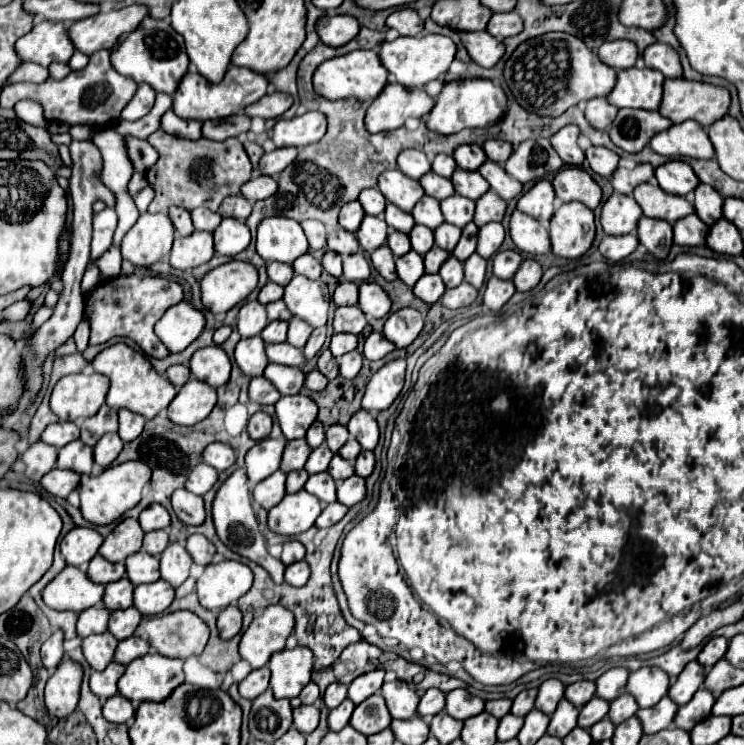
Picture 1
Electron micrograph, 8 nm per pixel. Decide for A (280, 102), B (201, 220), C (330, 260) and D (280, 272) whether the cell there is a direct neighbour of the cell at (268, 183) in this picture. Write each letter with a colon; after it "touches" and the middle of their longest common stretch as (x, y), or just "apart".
A: apart
B: apart
C: apart
D: apart

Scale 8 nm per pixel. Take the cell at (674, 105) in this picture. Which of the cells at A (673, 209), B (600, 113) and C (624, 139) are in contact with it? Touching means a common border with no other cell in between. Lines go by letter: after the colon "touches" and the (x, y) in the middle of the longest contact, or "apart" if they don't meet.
A: apart
B: apart
C: touches (666, 117)

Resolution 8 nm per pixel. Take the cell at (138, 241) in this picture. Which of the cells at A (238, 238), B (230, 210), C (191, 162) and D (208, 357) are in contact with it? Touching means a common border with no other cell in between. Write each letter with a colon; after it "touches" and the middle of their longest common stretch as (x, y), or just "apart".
A: apart
B: apart
C: touches (156, 212)
D: apart

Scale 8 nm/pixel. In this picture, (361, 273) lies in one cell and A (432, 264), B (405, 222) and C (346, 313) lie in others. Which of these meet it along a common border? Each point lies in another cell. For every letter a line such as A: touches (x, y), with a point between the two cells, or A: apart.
A: apart
B: apart
C: apart

